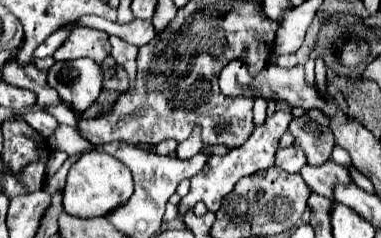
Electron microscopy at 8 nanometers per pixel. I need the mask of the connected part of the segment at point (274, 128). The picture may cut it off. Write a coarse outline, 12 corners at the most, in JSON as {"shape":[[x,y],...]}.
{"shape":[[289,111],[267,117],[241,147],[213,155],[191,179],[179,217],[197,201],[217,211],[241,177],[273,167]]}

